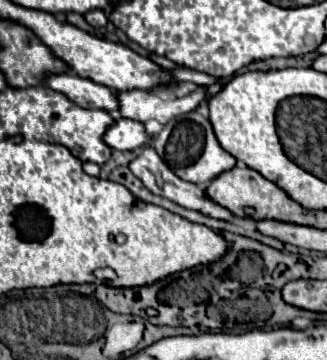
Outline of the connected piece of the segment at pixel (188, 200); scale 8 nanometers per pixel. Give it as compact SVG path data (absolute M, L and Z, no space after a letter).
M144 146L142 152L130 162L128 168L132 170L132 174L136 178L142 180L142 184L150 192L164 196L164 198L176 202L178 206L198 210L198 212L212 216L212 218L218 218L218 220L230 220L232 218L232 214L226 208L214 204L206 196L206 192L200 190L196 184L190 184L190 182L178 178L162 162L162 158L156 154L156 150L150 146Z

